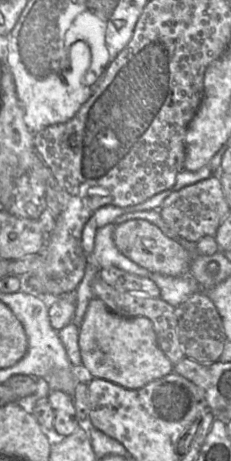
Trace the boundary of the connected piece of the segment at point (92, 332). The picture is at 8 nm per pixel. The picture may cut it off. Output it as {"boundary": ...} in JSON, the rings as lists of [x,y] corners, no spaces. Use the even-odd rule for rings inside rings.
{"boundary":[[[95,297],[90,300],[79,328],[79,348],[86,377],[108,380],[127,389],[142,388],[174,371],[174,365],[158,345],[153,324],[148,318],[119,316]]]}

